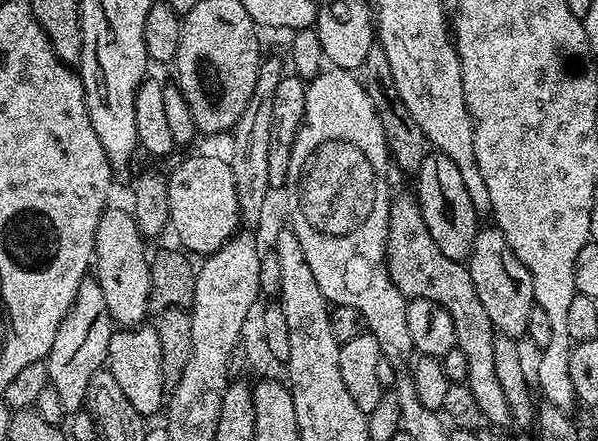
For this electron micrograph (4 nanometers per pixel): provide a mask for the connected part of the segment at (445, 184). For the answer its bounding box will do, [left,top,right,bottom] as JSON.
[415,150,479,261]

